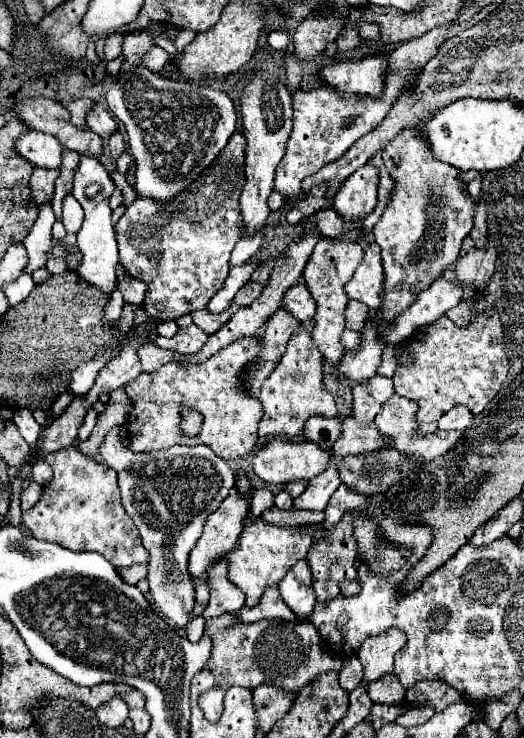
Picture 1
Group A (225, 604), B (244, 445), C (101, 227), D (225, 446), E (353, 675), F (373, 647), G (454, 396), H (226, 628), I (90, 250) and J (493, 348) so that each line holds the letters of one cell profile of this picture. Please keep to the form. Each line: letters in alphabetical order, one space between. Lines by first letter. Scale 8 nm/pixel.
A
B D
C I
E
F
G J
H

